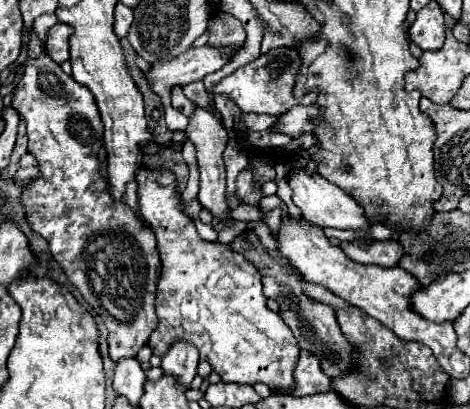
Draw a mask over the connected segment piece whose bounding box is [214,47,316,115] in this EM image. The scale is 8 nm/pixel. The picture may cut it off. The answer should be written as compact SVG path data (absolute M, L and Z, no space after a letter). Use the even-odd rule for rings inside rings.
M280 47L272 49L252 63L236 69L232 75L224 77L216 87L214 93L228 95L242 111L246 113L268 113L268 115L282 115L292 105L312 105L316 101L314 93L308 93L300 99L292 95L292 87L296 75L300 73L300 53L294 47Z

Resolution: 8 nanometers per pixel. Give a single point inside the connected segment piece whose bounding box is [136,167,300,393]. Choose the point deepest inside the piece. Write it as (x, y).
(208, 295)

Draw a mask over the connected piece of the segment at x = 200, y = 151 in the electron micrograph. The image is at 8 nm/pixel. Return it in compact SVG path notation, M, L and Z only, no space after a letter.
M198 105L188 119L190 119L190 123L188 123L186 135L196 147L196 161L198 161L198 173L200 173L198 199L216 219L220 219L222 225L230 227L236 221L230 217L230 207L226 203L226 171L224 171L224 161L222 161L222 153L228 145L228 131L212 113L208 113L206 109L202 109Z

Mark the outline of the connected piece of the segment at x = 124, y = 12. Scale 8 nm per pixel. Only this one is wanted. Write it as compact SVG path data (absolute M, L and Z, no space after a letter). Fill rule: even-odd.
M118 3L118 5L116 5L116 23L114 23L114 31L116 31L120 37L124 37L124 35L128 33L130 25L132 25L132 9L126 7L124 3Z

